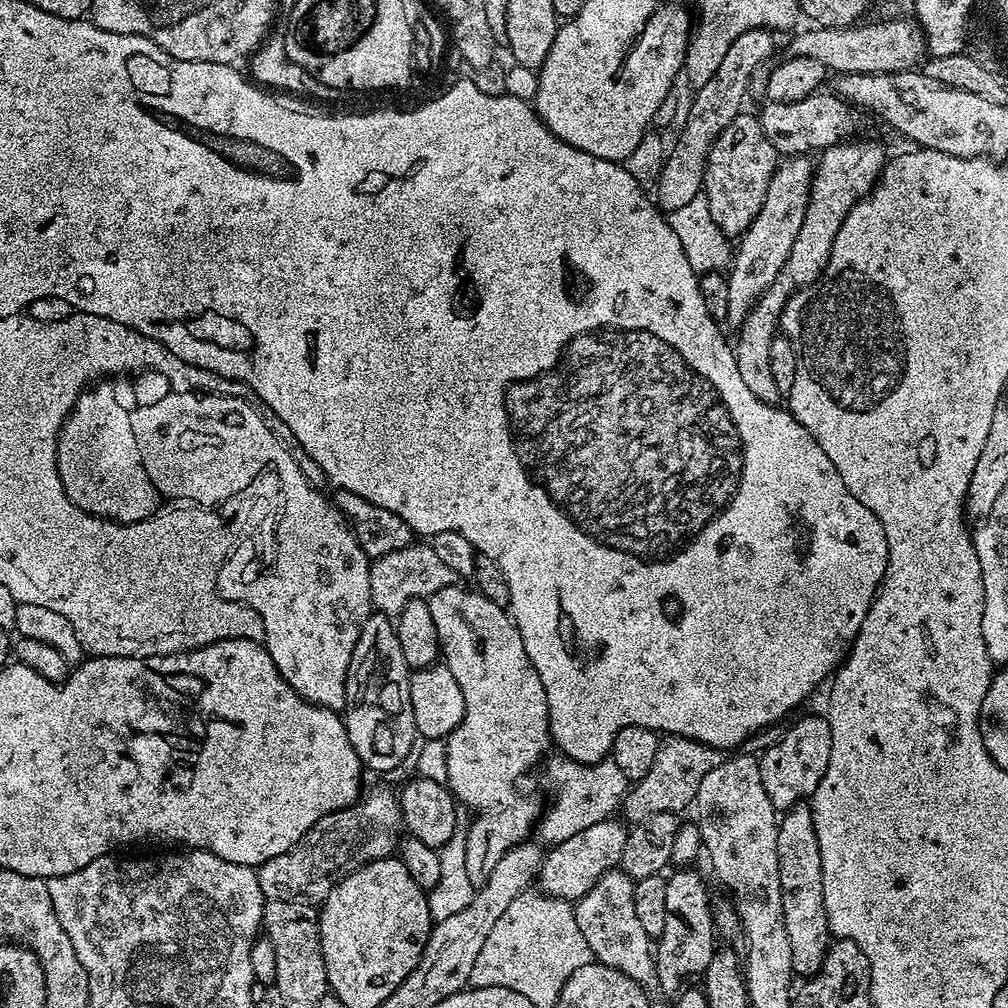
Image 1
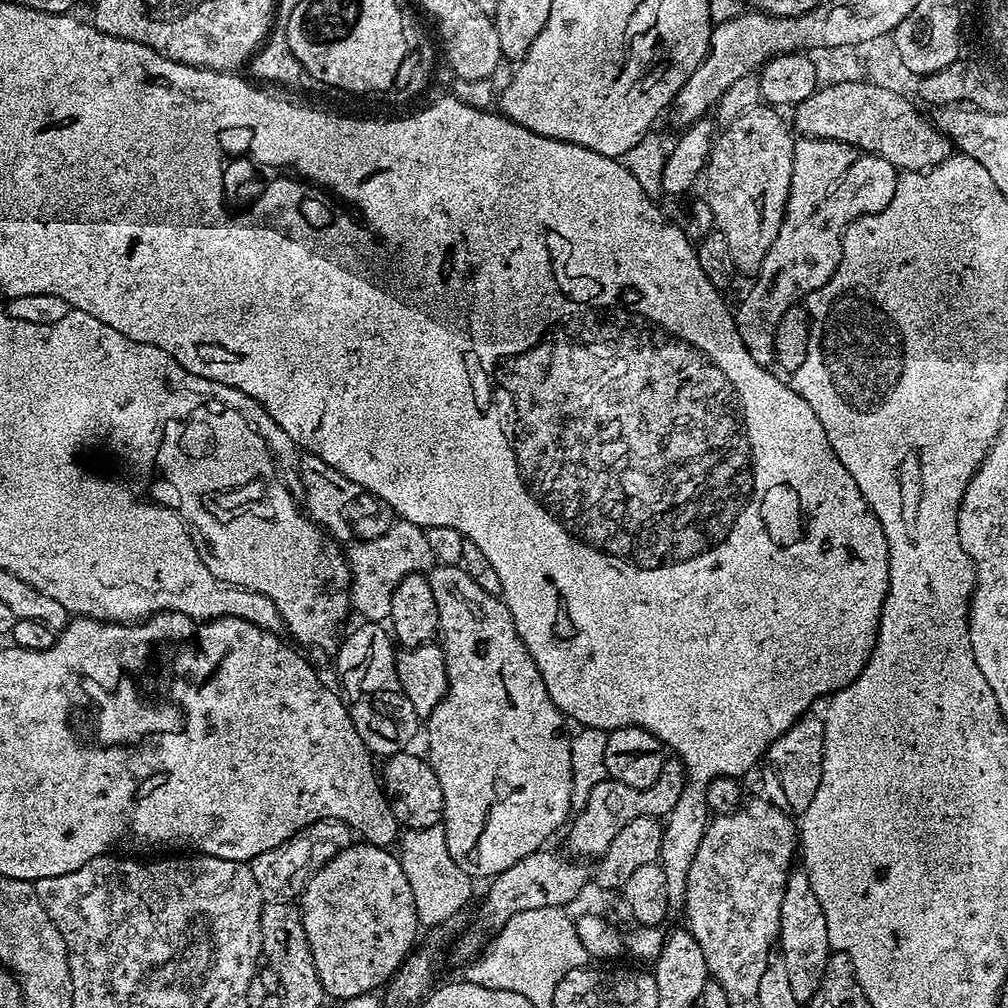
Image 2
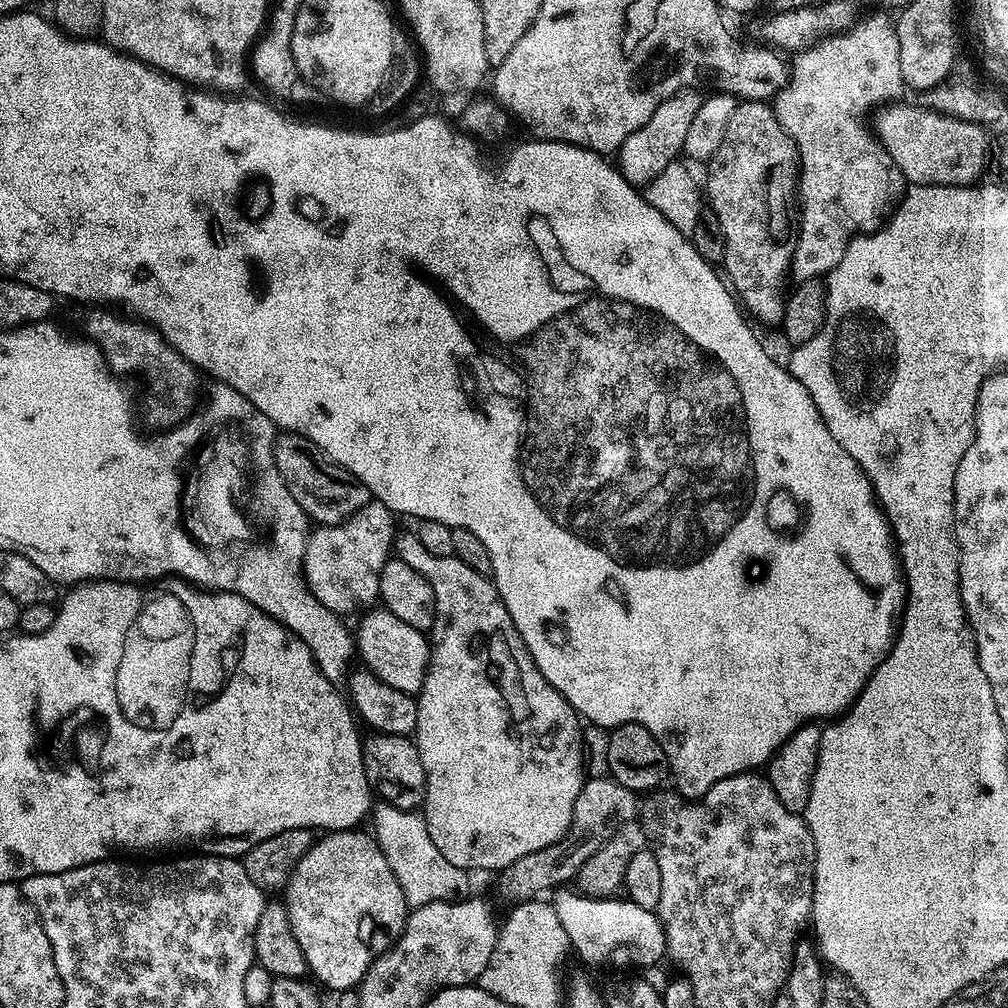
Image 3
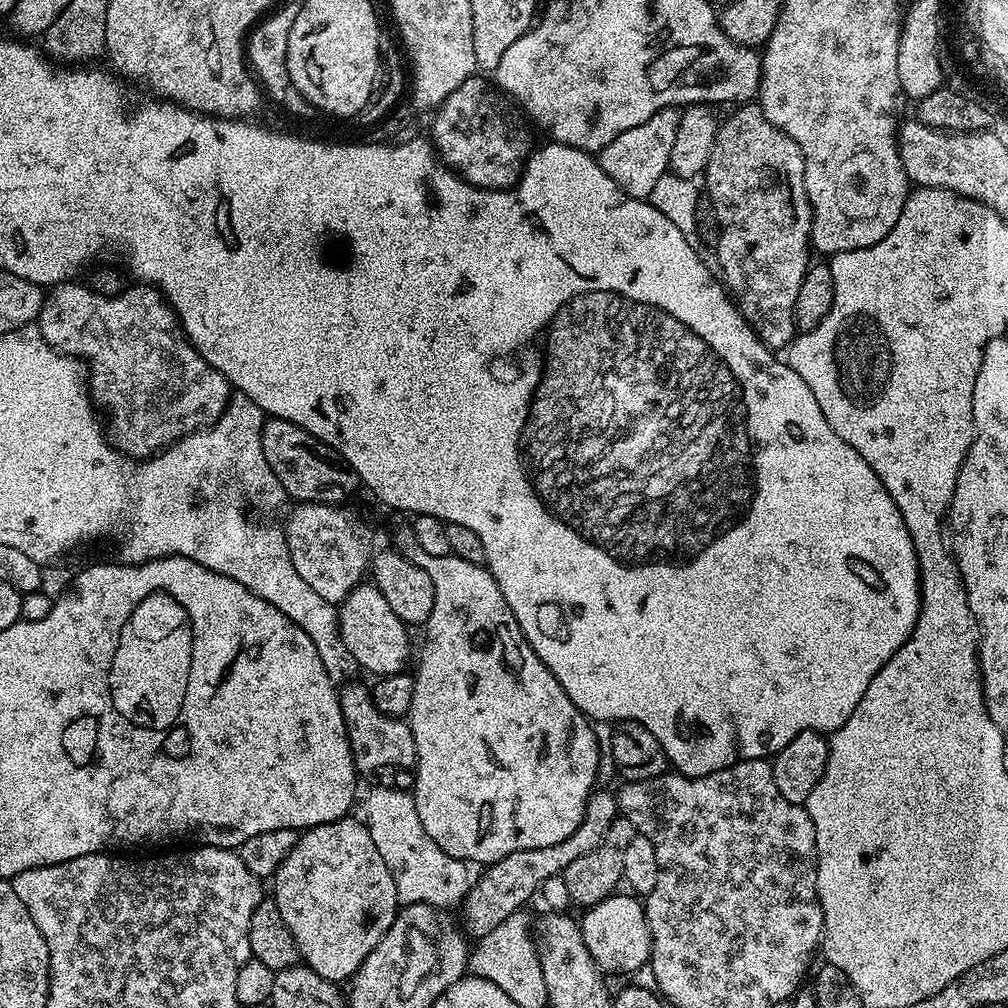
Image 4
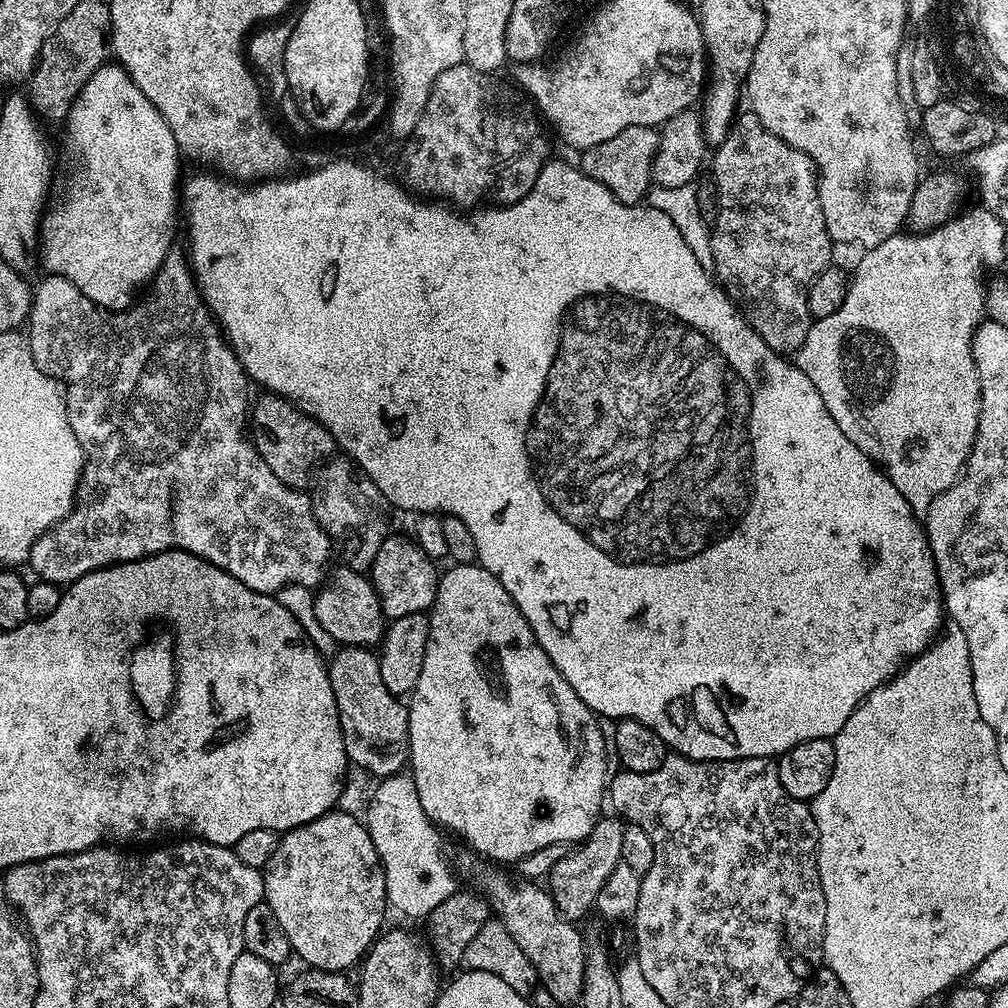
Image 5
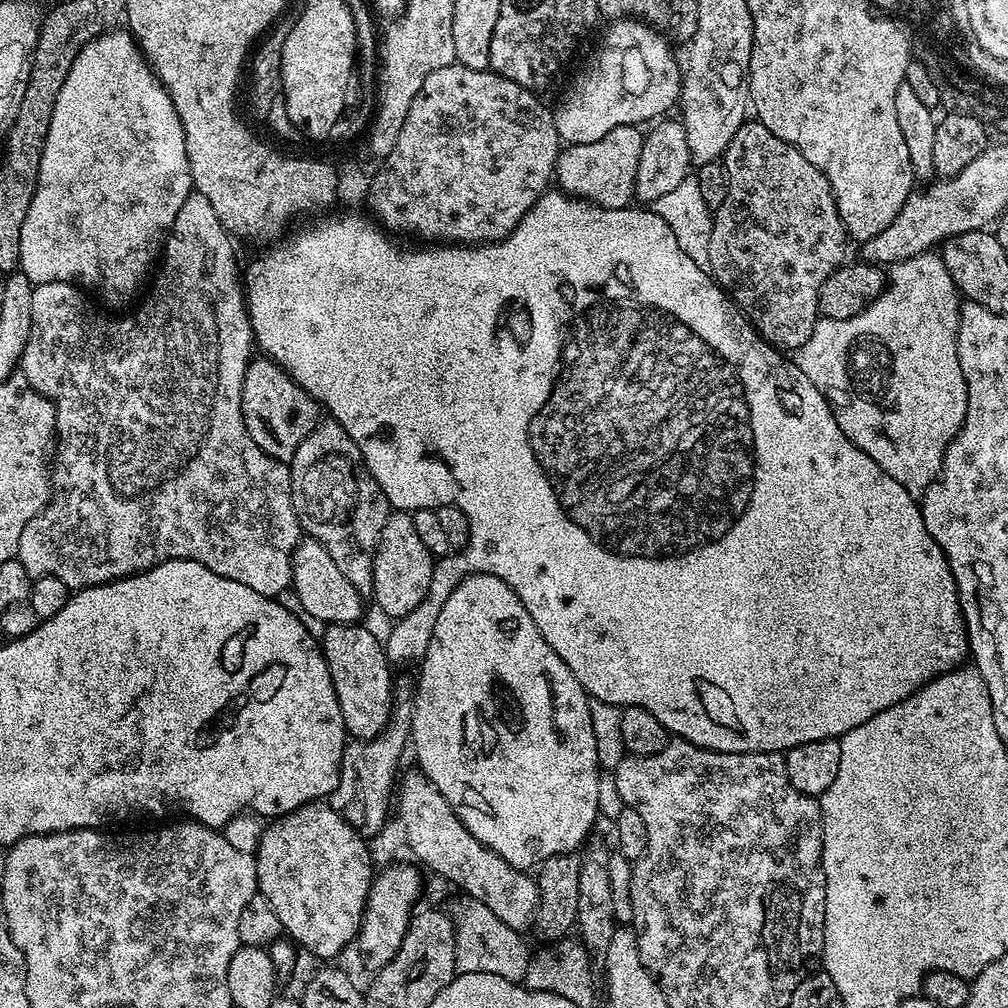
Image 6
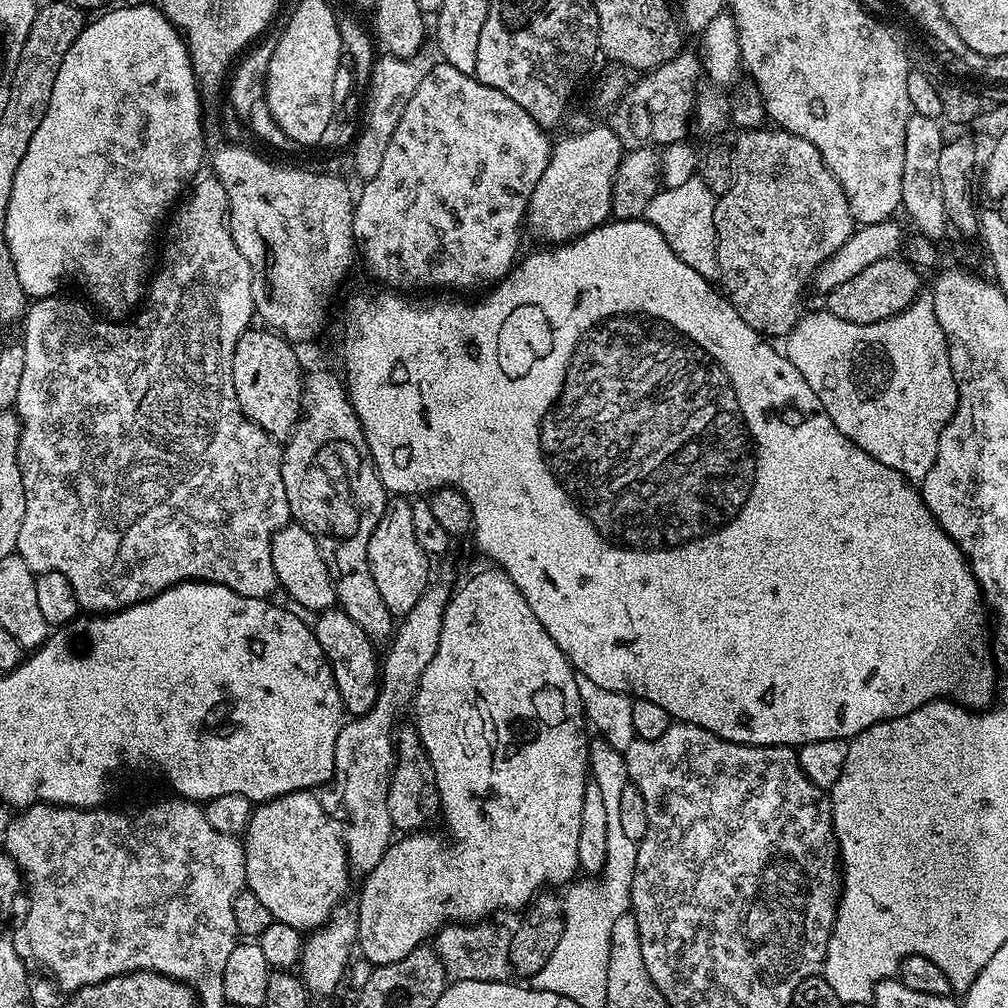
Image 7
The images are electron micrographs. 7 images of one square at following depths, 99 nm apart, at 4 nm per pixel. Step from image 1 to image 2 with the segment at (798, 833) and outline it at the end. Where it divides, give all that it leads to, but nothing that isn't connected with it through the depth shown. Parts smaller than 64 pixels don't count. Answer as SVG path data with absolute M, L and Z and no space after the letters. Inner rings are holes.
M793 870L788 875L786 890L782 894L778 948L784 951L782 959L794 998L798 998L801 1006L807 1005L818 986L822 986L822 974L826 974L830 949L826 934L826 914L818 903L818 894L814 894L814 886L810 886L808 873L803 870Z

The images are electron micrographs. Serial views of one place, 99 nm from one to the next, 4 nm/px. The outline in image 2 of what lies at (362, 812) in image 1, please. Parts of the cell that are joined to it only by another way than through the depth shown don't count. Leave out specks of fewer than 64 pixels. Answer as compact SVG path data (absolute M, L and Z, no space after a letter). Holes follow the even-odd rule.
M319 820L308 824L286 842L274 846L274 850L266 850L250 861L254 882L258 882L258 890L263 894L265 901L295 901L303 894L304 887L310 882L312 875L352 843L352 829L340 820Z

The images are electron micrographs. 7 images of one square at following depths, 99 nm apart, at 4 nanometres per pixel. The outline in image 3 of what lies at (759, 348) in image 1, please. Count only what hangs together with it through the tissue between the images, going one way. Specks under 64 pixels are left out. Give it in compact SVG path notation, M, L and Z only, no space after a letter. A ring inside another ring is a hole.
M872 16L864 22L862 20L854 24L848 30L847 34L831 36L827 40L806 48L791 61L788 85L774 98L774 111L778 122L788 131L788 137L796 143L796 151L798 153L798 204L800 200L800 220L798 216L798 227L795 229L794 243L792 245L790 276L793 276L793 281L799 282L827 277L828 273L834 270L834 266L838 266L838 262L842 262L842 254L846 250L848 241L853 236L876 231L891 216L893 208L896 207L902 193L905 191L906 181L904 175L898 170L894 158L890 158L890 154L886 154L884 147L880 145L879 140L876 139L875 135L869 129L867 132L860 125L860 115L867 108L873 107L872 109L875 109L877 106L883 106L895 101L899 97L896 95L902 90L905 91L905 88L906 85L902 78L902 66L898 62L898 34L896 33L896 25L891 19L888 21L884 16Z

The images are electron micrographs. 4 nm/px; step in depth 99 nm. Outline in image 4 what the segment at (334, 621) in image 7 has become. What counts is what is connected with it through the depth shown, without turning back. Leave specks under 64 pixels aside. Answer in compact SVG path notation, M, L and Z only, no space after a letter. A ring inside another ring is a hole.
M348 682L339 689L340 709L346 722L348 741L352 751L352 761L361 777L369 780L369 785L407 789L413 783L416 766L414 734L407 719L388 716L372 700L372 688L364 684Z

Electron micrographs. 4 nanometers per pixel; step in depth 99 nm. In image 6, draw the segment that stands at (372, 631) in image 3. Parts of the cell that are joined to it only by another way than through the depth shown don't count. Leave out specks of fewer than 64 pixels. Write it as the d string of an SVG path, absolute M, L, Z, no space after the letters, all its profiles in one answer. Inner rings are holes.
M311 538L301 539L292 552L290 588L295 592L298 602L302 602L302 610L314 614L314 618L321 620L326 626L355 624L364 612L365 599L354 590L354 586L350 586L350 582L346 582L346 577L342 575L342 570L338 570L334 558L330 558L321 544Z

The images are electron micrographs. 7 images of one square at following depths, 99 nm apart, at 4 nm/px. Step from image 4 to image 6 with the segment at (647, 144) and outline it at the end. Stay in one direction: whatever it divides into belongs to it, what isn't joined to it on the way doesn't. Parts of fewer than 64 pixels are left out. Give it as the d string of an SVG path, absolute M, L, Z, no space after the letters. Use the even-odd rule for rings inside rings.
M627 124L614 126L614 130L610 130L610 134L602 134L598 142L567 145L556 160L554 180L559 191L579 196L581 200L603 208L629 207L634 200L636 170L643 141L644 132L635 124Z

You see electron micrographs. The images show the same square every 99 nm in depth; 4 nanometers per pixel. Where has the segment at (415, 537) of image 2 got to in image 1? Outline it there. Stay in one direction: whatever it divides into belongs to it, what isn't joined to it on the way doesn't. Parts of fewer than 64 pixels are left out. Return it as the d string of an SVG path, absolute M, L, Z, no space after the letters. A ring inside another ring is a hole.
M413 542L402 550L394 550L371 561L372 606L379 615L395 618L399 616L402 606L406 606L406 602L425 599L438 590L453 587L457 583L458 577L454 570L449 570L438 559L438 554L434 554L431 543L420 543L424 544Z

